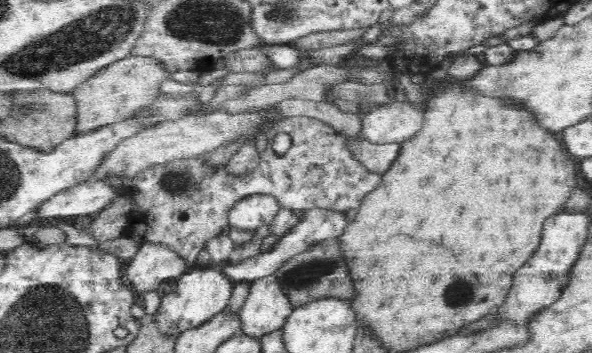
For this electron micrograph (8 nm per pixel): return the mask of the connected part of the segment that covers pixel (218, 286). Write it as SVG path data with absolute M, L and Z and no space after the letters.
M191 270L176 280L176 292L169 292L161 298L161 306L155 313L159 331L167 335L177 335L211 320L228 308L233 293L232 282L221 270Z

